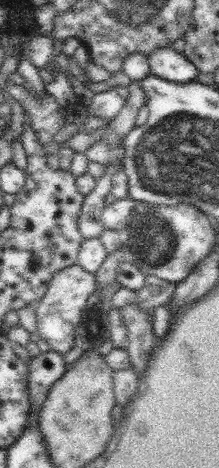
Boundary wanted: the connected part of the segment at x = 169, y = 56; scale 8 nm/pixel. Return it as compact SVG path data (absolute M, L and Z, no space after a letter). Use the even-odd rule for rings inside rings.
M170 45L158 47L148 54L148 64L152 75L179 83L192 81L198 74L195 64Z

